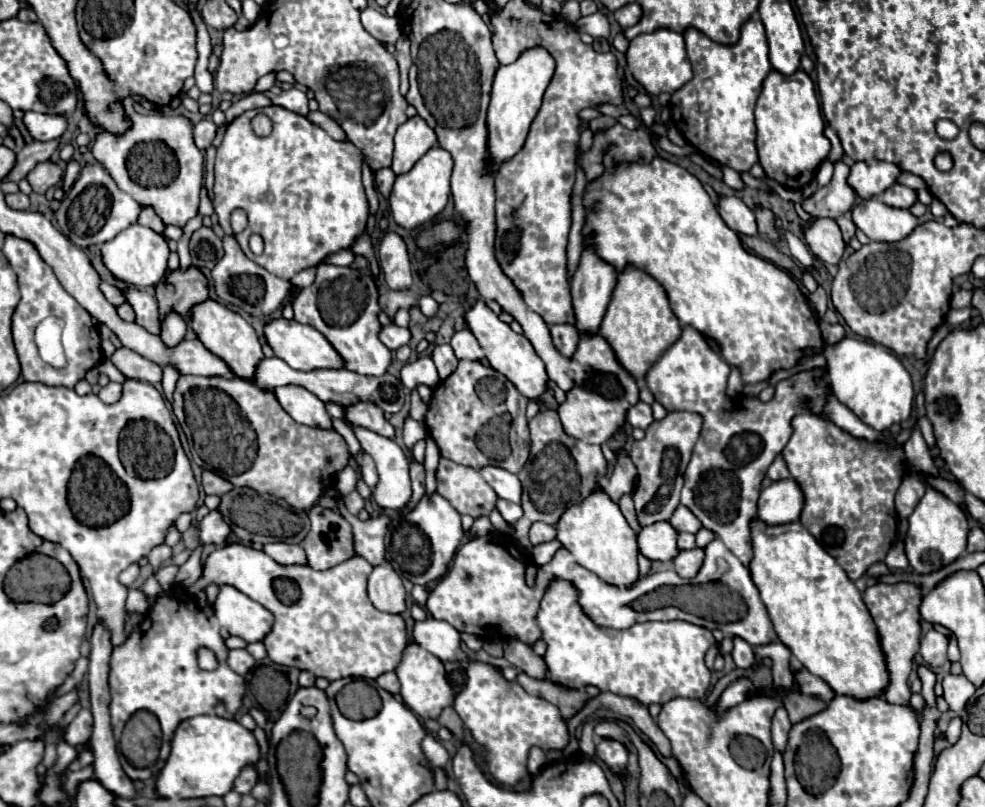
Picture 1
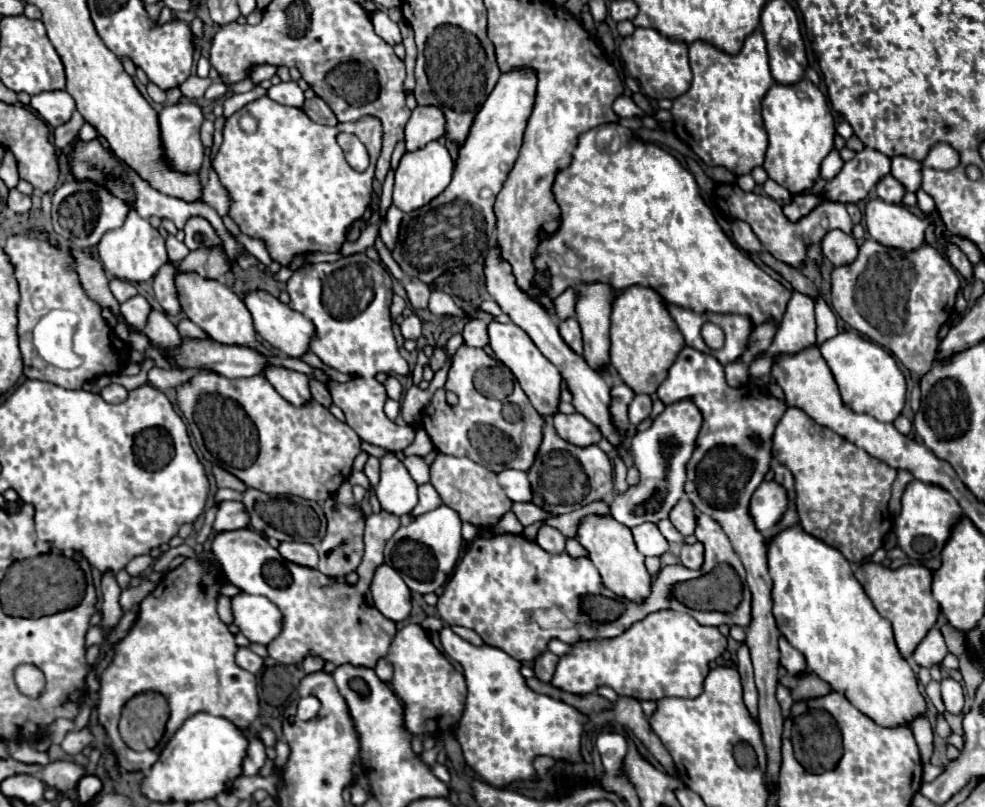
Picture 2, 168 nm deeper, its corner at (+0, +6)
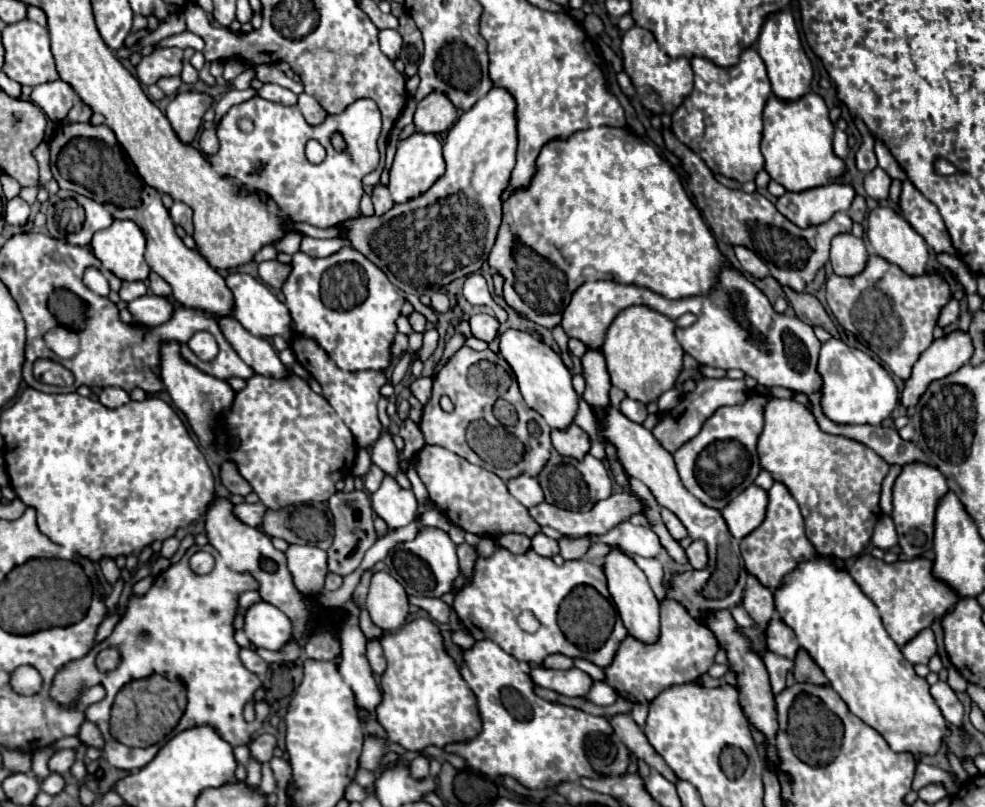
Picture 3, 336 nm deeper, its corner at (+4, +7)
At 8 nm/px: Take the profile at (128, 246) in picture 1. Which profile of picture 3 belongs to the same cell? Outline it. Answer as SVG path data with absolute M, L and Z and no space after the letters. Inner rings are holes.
M114 220L110 228L96 232L90 242L94 256L120 280L146 280L150 268L144 260L146 238L130 220Z

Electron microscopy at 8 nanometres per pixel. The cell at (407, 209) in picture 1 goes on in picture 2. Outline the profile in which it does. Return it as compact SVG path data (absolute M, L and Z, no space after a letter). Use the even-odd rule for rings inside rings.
M432 141L426 147L414 151L414 153L404 153L400 159L400 165L396 169L396 181L394 181L394 205L402 209L404 213L410 213L414 209L420 209L422 205L428 205L434 197L438 197L452 179L454 171L454 161L440 141Z

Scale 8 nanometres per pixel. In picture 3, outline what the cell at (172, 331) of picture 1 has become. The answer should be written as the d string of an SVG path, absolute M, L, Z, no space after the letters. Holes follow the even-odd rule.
M150 272L148 282L150 282L150 290L152 290L156 296L164 296L164 298L166 298L166 296L172 294L170 284L168 284L164 278L160 278L156 272Z

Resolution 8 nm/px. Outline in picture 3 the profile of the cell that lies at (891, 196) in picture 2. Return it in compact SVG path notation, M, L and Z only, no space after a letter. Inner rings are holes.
M876 166L872 172L868 172L864 176L864 188L866 188L866 194L874 200L884 200L888 198L888 190L890 190L890 176L880 168Z

